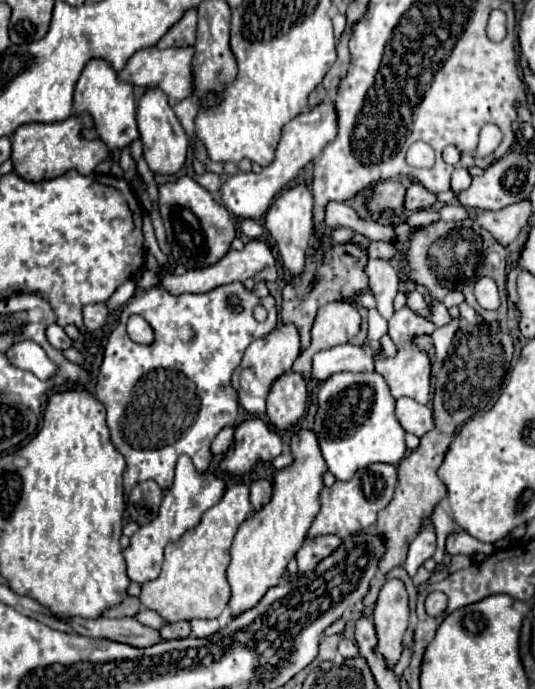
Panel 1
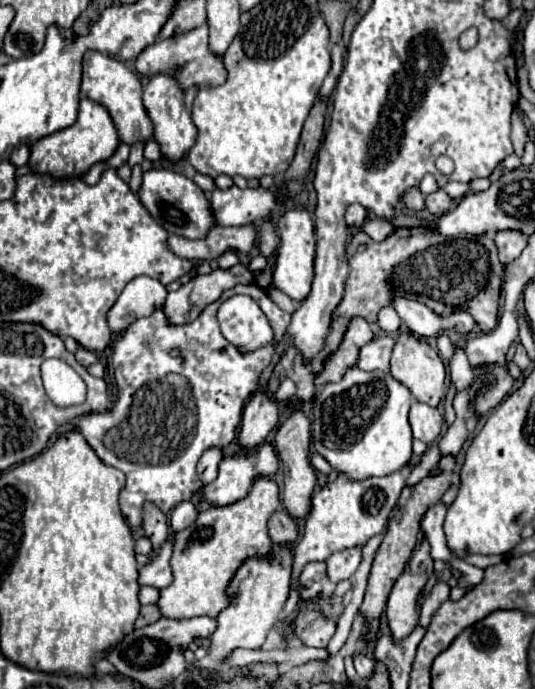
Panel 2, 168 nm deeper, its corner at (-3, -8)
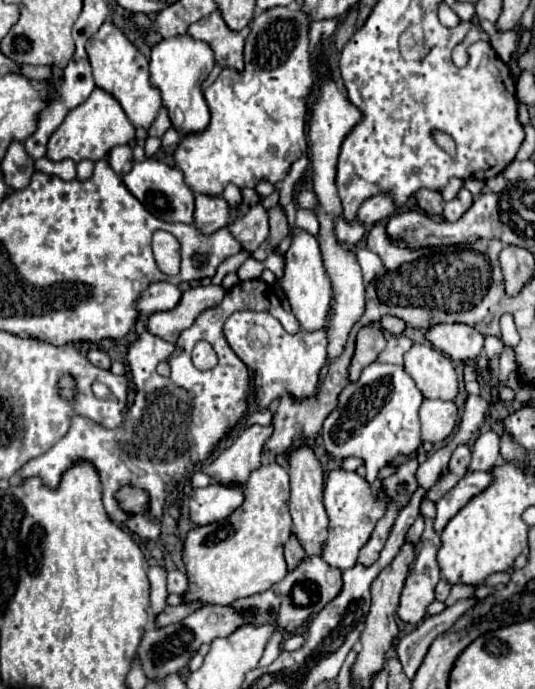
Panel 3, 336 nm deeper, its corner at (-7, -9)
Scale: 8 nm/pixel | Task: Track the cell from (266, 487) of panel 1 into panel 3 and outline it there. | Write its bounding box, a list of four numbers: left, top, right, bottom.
[285,535,305,571]

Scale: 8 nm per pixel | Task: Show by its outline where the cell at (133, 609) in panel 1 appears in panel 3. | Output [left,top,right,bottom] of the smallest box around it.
[157,601,203,627]

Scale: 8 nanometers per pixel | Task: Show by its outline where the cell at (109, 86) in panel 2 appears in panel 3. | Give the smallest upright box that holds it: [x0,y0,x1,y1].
[87,21,161,129]

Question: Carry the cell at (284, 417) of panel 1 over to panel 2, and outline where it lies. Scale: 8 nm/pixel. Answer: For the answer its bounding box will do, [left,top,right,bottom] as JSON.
[275,410,315,518]

